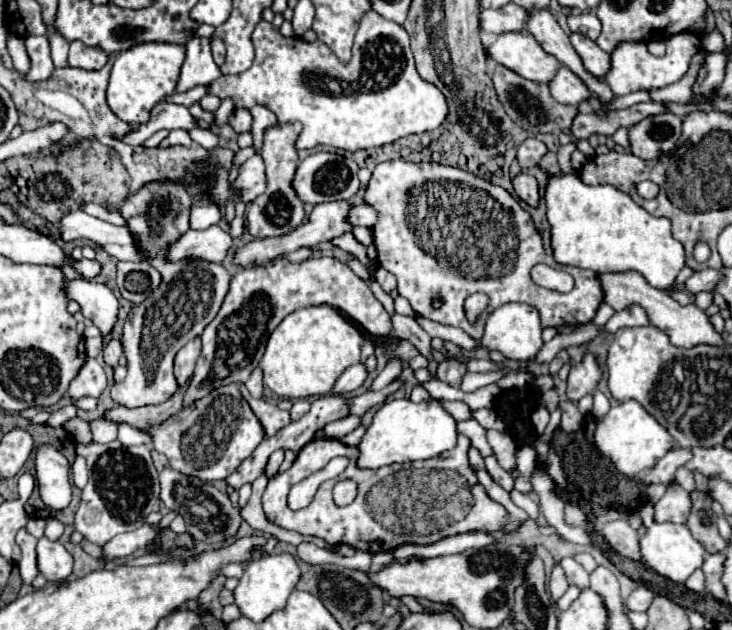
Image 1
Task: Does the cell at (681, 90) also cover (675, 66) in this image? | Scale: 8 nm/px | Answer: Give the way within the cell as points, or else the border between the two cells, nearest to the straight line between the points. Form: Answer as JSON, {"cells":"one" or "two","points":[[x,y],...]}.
{"cells":"two","points":[[648,90],[660,89],[682,79],[689,70],[696,52],[702,50]]}

